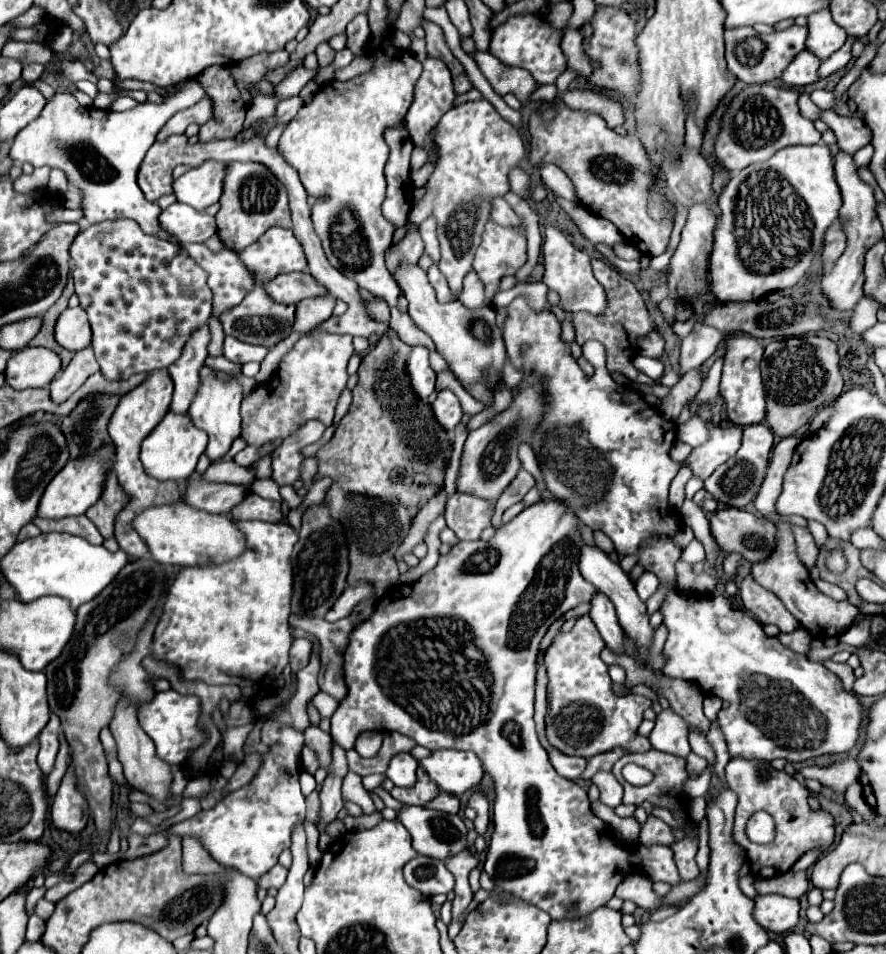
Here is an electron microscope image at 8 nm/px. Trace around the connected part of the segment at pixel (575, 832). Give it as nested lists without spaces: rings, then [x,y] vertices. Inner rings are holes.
[[[539,500],[533,506],[525,508],[519,516],[515,516],[511,522],[503,524],[501,528],[497,528],[497,534],[489,540],[477,540],[477,542],[459,542],[457,546],[453,546],[449,550],[449,554],[441,556],[437,566],[423,574],[413,586],[411,584],[399,584],[397,588],[391,588],[377,604],[375,612],[371,614],[369,620],[361,622],[353,632],[351,632],[351,642],[349,648],[345,650],[345,682],[349,688],[349,696],[341,702],[335,713],[330,719],[330,734],[333,740],[343,746],[345,750],[353,748],[357,736],[365,730],[379,730],[379,732],[401,732],[409,738],[413,738],[419,746],[425,746],[429,750],[437,750],[437,748],[457,748],[457,750],[471,750],[479,756],[479,760],[483,762],[485,772],[489,772],[495,780],[495,806],[493,806],[493,834],[491,834],[491,842],[487,848],[487,856],[485,856],[485,872],[491,876],[493,884],[497,890],[509,892],[515,898],[521,898],[523,902],[529,902],[537,908],[541,908],[551,916],[553,920],[565,920],[567,918],[577,918],[577,916],[587,916],[593,910],[597,910],[599,906],[605,906],[611,898],[613,892],[617,888],[617,884],[623,880],[623,876],[627,872],[631,872],[631,866],[637,868],[645,868],[645,874],[653,880],[653,882],[669,882],[671,886],[679,884],[679,872],[675,868],[673,862],[673,852],[667,846],[637,846],[633,852],[625,852],[619,844],[615,844],[613,834],[609,830],[609,826],[599,820],[589,806],[587,800],[587,792],[577,786],[575,782],[559,776],[555,772],[555,768],[549,762],[547,752],[543,750],[543,746],[539,744],[537,732],[535,732],[535,722],[533,722],[533,700],[535,700],[535,674],[537,674],[537,654],[539,654],[539,642],[545,636],[547,628],[561,618],[567,610],[575,608],[581,602],[589,602],[595,596],[595,586],[589,584],[581,572],[579,572],[579,556],[581,556],[581,548],[583,548],[583,540],[579,538],[581,532],[579,528],[583,526],[583,522],[575,516],[575,512],[563,502],[563,500]]]

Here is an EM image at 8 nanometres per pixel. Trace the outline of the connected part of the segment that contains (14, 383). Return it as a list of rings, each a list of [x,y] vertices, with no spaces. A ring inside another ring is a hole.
[[[25,346],[17,350],[7,360],[5,380],[15,390],[27,388],[47,388],[51,380],[59,374],[61,360],[49,348]]]

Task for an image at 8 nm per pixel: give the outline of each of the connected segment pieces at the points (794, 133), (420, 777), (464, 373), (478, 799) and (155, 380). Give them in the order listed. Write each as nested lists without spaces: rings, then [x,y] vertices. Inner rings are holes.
[[[751,84],[745,86],[727,106],[721,118],[721,130],[715,140],[715,156],[731,172],[741,172],[743,168],[769,160],[777,150],[793,144],[817,144],[821,142],[821,132],[811,120],[799,114],[797,106],[799,92],[793,88],[779,88],[771,84]]]
[[[417,768],[417,782],[411,786],[411,788],[393,788],[391,790],[391,796],[395,800],[401,800],[403,804],[417,804],[417,806],[423,806],[425,802],[433,800],[433,796],[439,792],[437,784],[429,780],[427,772],[423,768]]]
[[[405,262],[403,266],[397,268],[395,280],[397,280],[403,296],[409,302],[409,316],[423,332],[427,332],[433,338],[437,350],[449,360],[455,376],[463,384],[483,382],[491,390],[495,386],[499,386],[501,384],[501,370],[503,370],[503,362],[507,358],[507,352],[505,352],[501,330],[495,324],[495,310],[493,308],[469,310],[459,300],[439,304],[435,298],[435,292],[431,290],[427,274],[425,274],[425,270],[421,270],[419,264],[407,264]],[[489,366],[495,366],[495,370],[497,370],[495,378],[485,378]]]
[[[475,792],[471,798],[469,798],[468,805],[477,812],[477,818],[475,818],[475,830],[479,834],[485,834],[487,830],[487,824],[489,824],[489,800],[485,796],[485,792]]]
[[[155,370],[149,374],[149,378],[139,384],[137,388],[133,388],[129,394],[125,394],[119,400],[119,406],[109,422],[109,436],[115,444],[115,476],[119,480],[119,484],[123,486],[123,492],[127,494],[127,504],[123,506],[123,510],[117,514],[115,518],[115,538],[121,546],[121,550],[125,550],[129,556],[133,556],[135,560],[147,556],[149,548],[147,544],[137,536],[135,528],[131,526],[133,518],[143,512],[145,508],[151,506],[161,506],[161,504],[177,504],[181,500],[181,492],[177,488],[177,482],[167,480],[155,480],[151,476],[147,476],[147,472],[143,470],[143,464],[139,460],[139,446],[143,442],[145,436],[149,436],[149,432],[159,424],[159,420],[163,420],[163,416],[169,410],[171,404],[171,394],[173,394],[173,382],[171,376],[165,370]]]

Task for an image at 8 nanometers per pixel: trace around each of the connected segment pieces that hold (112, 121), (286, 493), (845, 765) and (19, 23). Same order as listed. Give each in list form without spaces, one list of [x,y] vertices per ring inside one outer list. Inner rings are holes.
[[[197,78],[189,80],[177,96],[165,98],[163,104],[145,102],[127,112],[99,110],[95,106],[85,108],[75,100],[73,94],[55,92],[55,96],[47,100],[41,114],[15,136],[9,154],[17,164],[29,162],[33,168],[49,166],[63,170],[69,184],[79,190],[83,198],[81,210],[89,224],[131,218],[141,226],[143,232],[171,242],[171,238],[167,238],[159,228],[157,218],[161,208],[155,202],[149,202],[137,186],[137,170],[163,124],[175,112],[193,106],[201,98],[205,98],[205,92]]]
[[[281,486],[281,496],[283,496],[283,500],[287,502],[287,505],[291,510],[299,508],[299,506],[301,506],[301,502],[303,502],[303,498],[295,492],[295,488],[293,488],[293,486]],[[291,504],[297,504],[297,506],[291,506]]]
[[[853,756],[853,758],[837,760],[835,764],[825,766],[825,768],[819,768],[819,766],[803,768],[801,776],[803,778],[815,778],[823,786],[827,786],[835,792],[845,792],[847,786],[859,782],[859,760]]]
[[[31,6],[27,12],[13,19],[9,23],[18,28],[31,27],[38,24],[43,19],[43,15],[46,15],[43,8],[39,8],[39,6]]]

